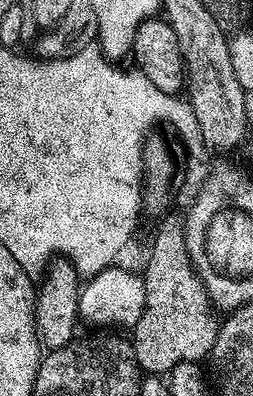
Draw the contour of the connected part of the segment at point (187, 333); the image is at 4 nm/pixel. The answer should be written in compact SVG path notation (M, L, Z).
M179 222L164 223L157 229L156 236L152 239L152 252L148 255L148 264L142 270L142 276L145 283L145 307L130 331L130 340L141 372L149 376L164 377L183 362L200 363L207 360L216 340L218 319L212 316L214 309L208 301L206 289L192 270L192 262L184 244L184 232Z

